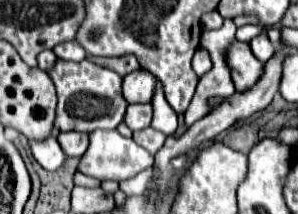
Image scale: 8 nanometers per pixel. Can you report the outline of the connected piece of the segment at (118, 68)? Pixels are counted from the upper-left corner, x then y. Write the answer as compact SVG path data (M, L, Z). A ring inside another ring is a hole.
M122 56L122 58L94 58L94 64L98 66L106 66L110 70L114 70L120 76L130 74L132 70L138 70L138 60L134 56Z

